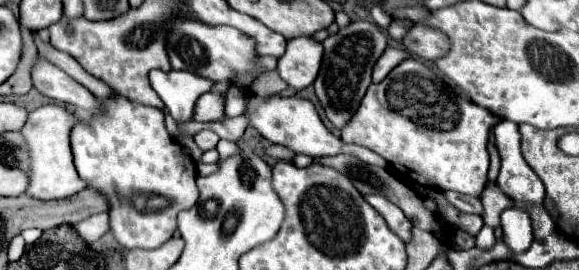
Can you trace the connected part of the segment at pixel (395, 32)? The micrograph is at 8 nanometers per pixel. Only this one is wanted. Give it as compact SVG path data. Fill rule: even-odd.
M393 20L393 22L391 22L391 26L387 28L387 32L389 32L389 36L391 36L391 38L401 40L401 38L409 32L409 28L411 28L413 24L415 24L413 20Z

